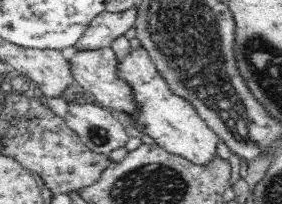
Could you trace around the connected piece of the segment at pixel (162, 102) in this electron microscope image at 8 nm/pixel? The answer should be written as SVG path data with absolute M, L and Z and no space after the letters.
M142 46L131 49L127 56L118 60L117 76L132 88L137 110L129 114L129 124L135 130L153 138L154 142L167 152L193 163L206 165L214 159L219 139L217 133L205 123L186 98L171 91L171 87L167 86L167 81L153 63L151 55Z

